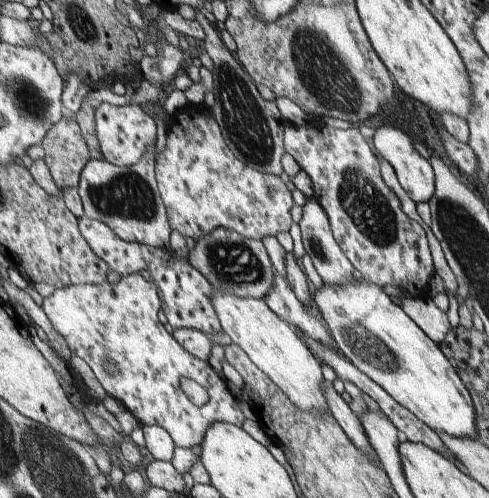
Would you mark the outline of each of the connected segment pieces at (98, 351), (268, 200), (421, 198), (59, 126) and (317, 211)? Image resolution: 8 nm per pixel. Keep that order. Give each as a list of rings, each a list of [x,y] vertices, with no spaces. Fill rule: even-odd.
[[[140,272],[122,276],[118,284],[112,285],[106,281],[99,285],[70,285],[58,289],[43,300],[42,308],[58,334],[67,340],[73,354],[90,366],[107,394],[120,402],[126,412],[130,411],[140,426],[156,425],[165,428],[171,434],[176,447],[191,449],[192,446],[201,444],[208,428],[215,422],[228,423],[230,420],[230,423],[242,427],[245,417],[232,396],[232,418],[228,418],[228,383],[212,369],[210,363],[192,356],[175,339],[169,326],[158,320],[161,302],[157,282],[146,280],[146,274]],[[107,361],[112,361],[118,370],[108,372]],[[184,377],[191,378],[206,388],[209,400],[202,408],[194,405],[182,391],[180,378]]]
[[[192,104],[190,108],[176,113],[170,128],[167,127],[166,150],[159,158],[155,158],[155,177],[171,228],[178,230],[182,236],[190,236],[195,240],[219,227],[235,230],[245,237],[256,240],[262,240],[268,235],[276,236],[282,230],[289,231],[293,223],[290,208],[295,203],[292,201],[288,186],[280,180],[280,177],[258,172],[240,162],[228,148],[216,119],[202,113],[203,111]]]
[[[382,126],[375,131],[374,149],[379,152],[394,168],[396,176],[409,197],[415,203],[427,203],[435,193],[435,172],[433,171],[430,161],[414,148],[414,142],[408,134],[396,128],[396,126]]]
[[[65,114],[41,142],[46,154],[44,160],[60,190],[78,188],[84,165],[91,159],[87,142],[75,120]]]
[[[314,198],[308,199],[303,206],[302,219],[299,221],[302,242],[306,254],[312,259],[313,265],[321,276],[324,283],[329,285],[339,285],[346,281],[360,279],[349,258],[338,246],[329,223],[329,218],[322,208],[322,205]]]

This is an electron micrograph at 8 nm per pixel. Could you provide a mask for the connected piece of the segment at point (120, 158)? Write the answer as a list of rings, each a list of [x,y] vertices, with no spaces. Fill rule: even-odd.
[[[102,103],[95,108],[95,131],[103,158],[120,167],[135,165],[147,152],[147,148],[156,143],[156,122],[140,105],[116,106]]]

